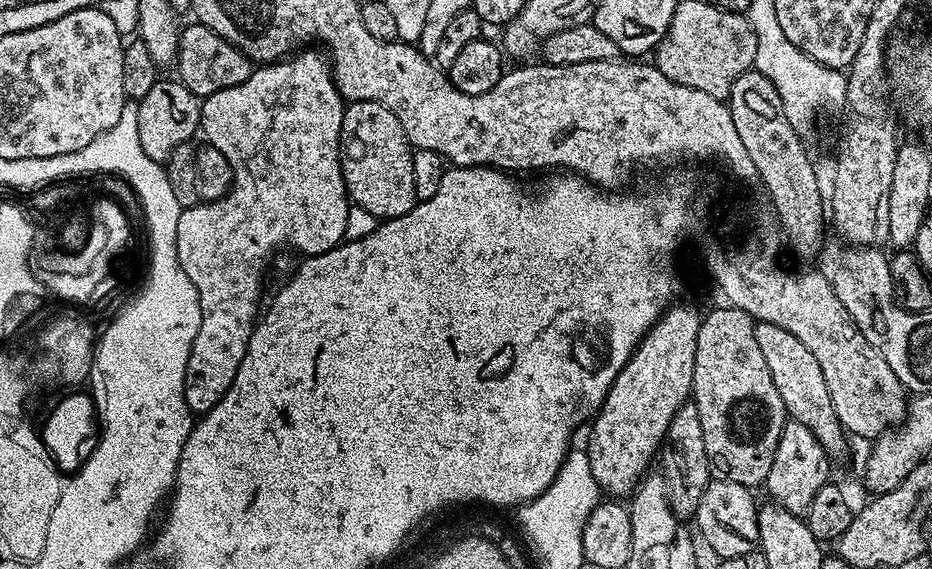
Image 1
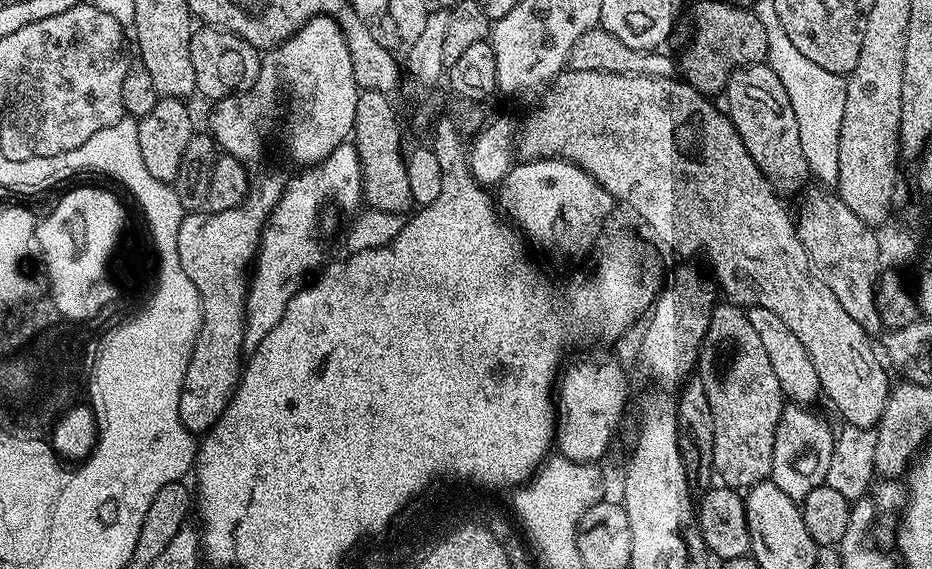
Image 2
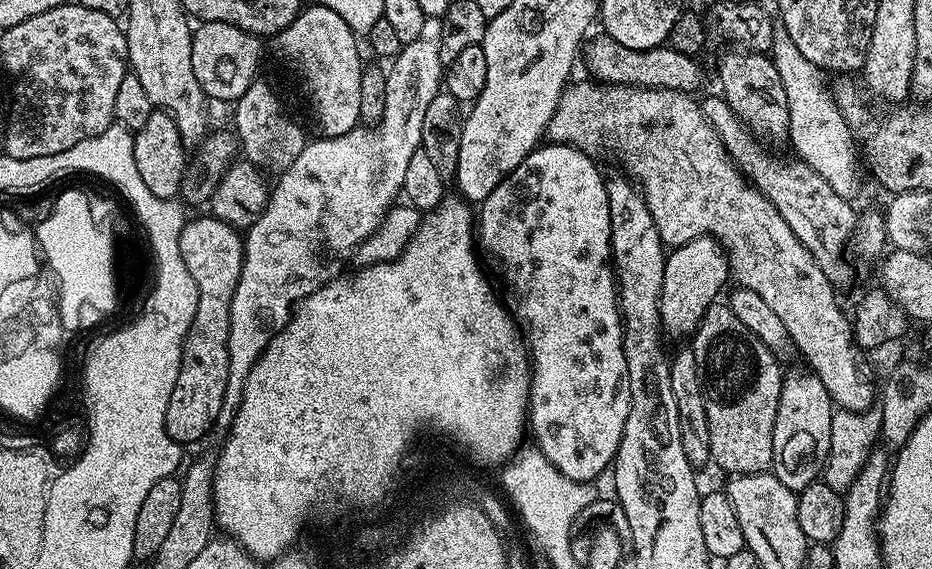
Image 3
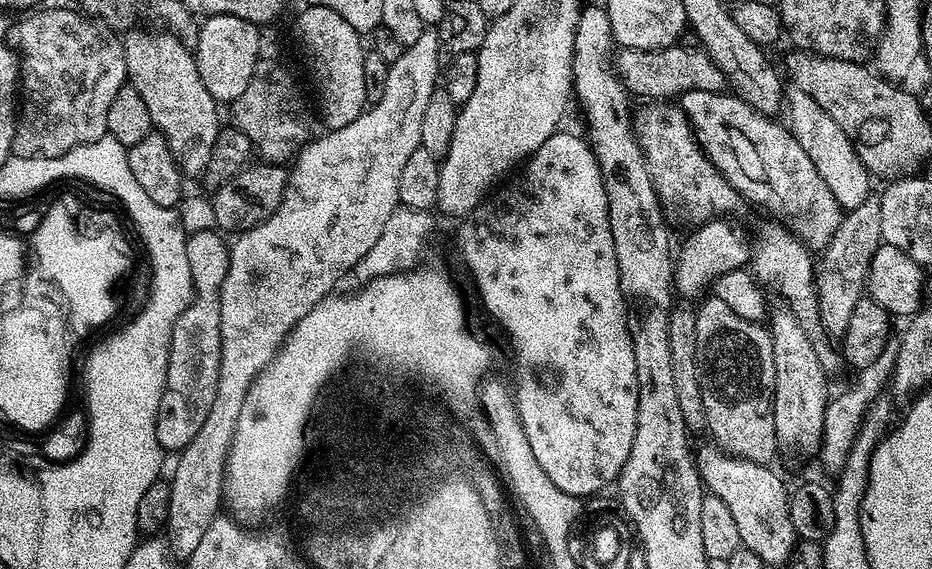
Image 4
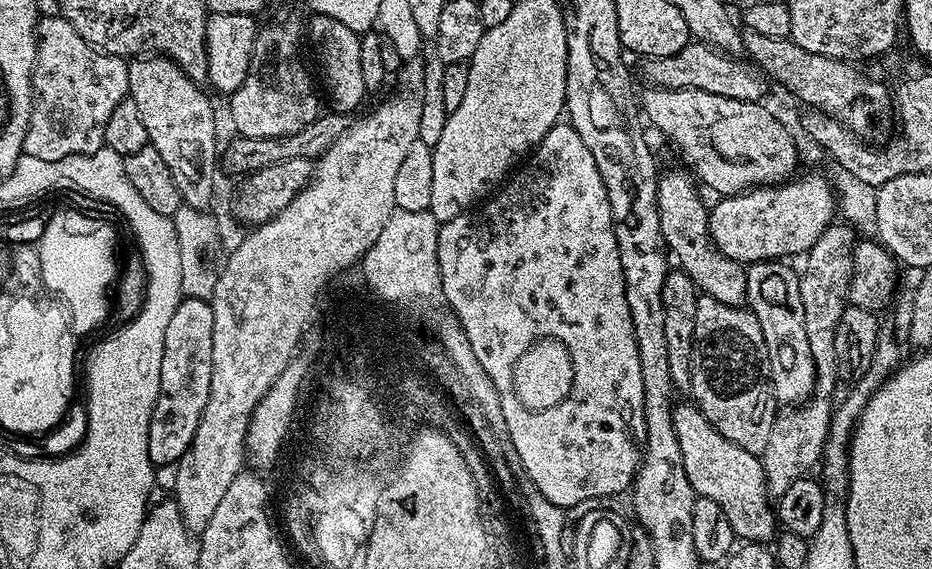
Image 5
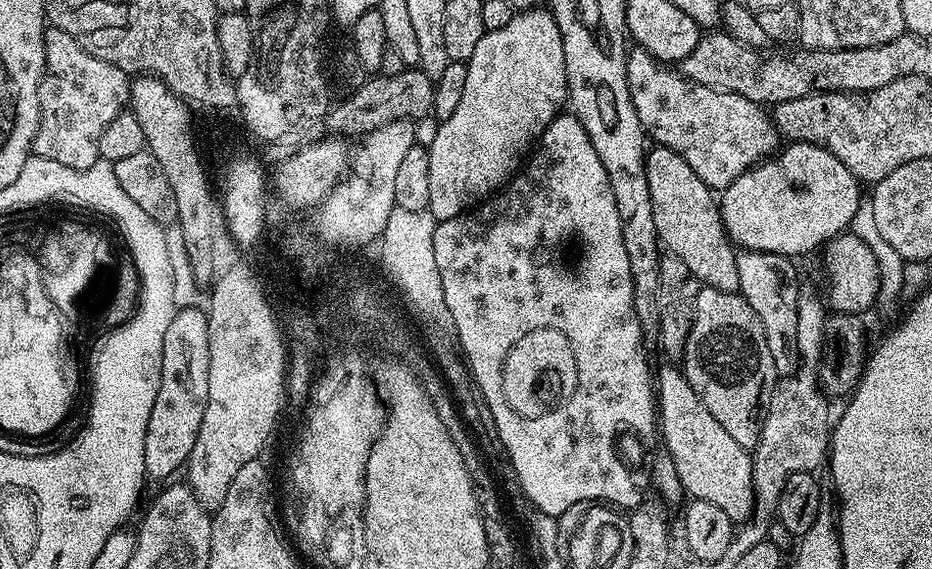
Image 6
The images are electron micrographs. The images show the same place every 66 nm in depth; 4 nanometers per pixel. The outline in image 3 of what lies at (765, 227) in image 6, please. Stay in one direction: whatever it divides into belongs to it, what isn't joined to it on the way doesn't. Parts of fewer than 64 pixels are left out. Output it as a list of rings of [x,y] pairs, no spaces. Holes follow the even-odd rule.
[[[699,236],[682,246],[671,249],[664,258],[664,273],[662,274],[662,290],[660,291],[660,327],[672,336],[691,337],[697,326],[702,322],[706,310],[717,299],[720,291],[725,291],[724,283],[729,283],[730,269],[728,257],[724,248],[710,236]]]

